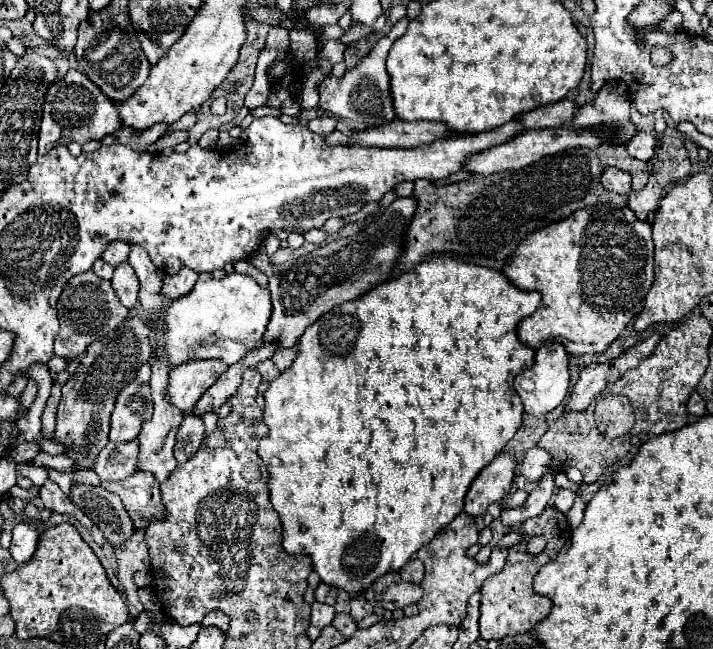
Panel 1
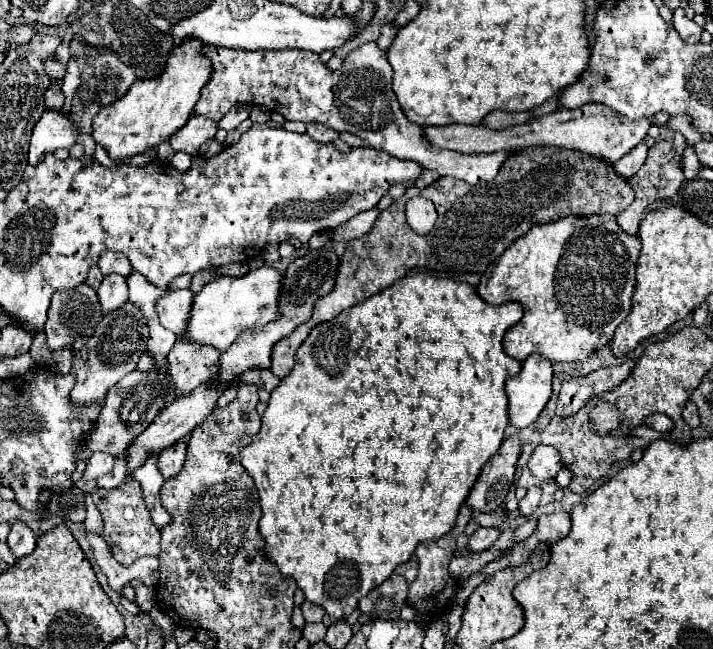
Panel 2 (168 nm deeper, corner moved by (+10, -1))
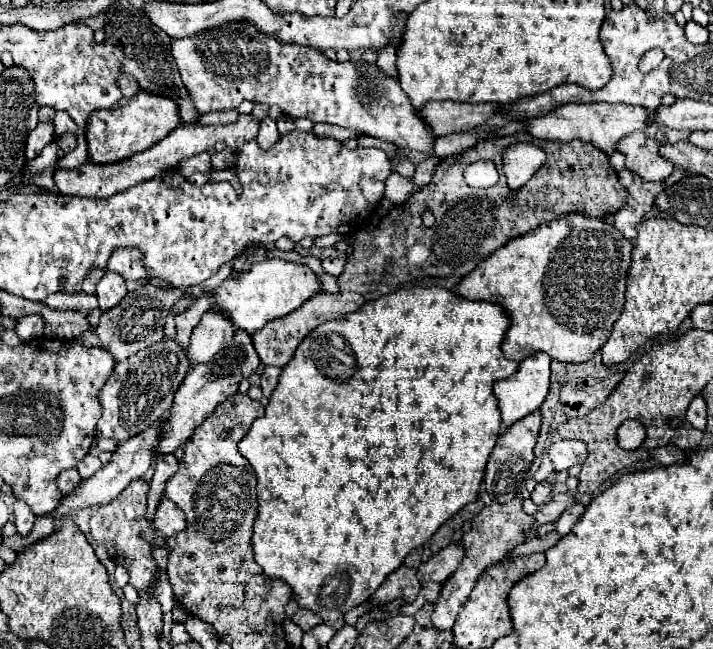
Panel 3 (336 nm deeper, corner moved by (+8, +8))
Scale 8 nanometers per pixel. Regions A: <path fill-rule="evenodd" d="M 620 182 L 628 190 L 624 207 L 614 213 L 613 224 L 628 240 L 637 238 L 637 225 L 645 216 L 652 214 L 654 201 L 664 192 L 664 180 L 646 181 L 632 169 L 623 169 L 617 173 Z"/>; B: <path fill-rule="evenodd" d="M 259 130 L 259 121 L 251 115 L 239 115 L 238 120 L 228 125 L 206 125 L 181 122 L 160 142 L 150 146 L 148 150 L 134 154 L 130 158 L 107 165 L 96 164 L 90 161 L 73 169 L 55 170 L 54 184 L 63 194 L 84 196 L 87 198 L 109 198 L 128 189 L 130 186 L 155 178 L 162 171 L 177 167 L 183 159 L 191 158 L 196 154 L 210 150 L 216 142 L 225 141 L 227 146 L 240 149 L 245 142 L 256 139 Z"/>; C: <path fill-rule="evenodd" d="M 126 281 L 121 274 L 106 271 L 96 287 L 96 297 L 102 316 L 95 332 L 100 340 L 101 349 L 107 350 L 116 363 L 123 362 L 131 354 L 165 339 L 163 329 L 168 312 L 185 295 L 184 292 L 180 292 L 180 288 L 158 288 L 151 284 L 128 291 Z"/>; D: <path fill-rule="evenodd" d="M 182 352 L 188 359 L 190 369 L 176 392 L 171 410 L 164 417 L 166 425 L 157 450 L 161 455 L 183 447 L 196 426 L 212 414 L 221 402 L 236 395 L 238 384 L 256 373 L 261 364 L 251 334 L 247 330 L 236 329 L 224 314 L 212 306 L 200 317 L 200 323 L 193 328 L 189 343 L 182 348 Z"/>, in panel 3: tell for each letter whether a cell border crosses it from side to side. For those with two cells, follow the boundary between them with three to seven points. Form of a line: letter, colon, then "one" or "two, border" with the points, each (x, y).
A: one
B: one
C: two, border (129, 291), (113, 307), (106, 309), (102, 313)
D: two, border (236, 329), (229, 344), (215, 356), (204, 363), (190, 367)

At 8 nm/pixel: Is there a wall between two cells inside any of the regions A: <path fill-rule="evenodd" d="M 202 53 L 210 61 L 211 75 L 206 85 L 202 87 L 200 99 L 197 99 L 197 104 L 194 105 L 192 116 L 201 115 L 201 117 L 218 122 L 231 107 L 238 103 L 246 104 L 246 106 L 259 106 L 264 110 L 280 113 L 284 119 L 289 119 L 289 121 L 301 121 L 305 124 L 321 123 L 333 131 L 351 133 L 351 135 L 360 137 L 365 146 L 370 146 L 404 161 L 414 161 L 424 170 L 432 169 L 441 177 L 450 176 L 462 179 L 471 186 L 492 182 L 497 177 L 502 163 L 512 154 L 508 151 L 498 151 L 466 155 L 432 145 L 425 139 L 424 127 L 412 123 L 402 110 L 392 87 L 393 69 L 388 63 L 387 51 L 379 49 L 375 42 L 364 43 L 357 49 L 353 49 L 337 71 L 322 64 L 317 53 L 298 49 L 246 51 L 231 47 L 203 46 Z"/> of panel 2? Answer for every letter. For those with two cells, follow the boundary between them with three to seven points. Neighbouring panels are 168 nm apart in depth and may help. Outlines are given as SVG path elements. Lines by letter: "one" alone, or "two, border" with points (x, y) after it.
A: one

